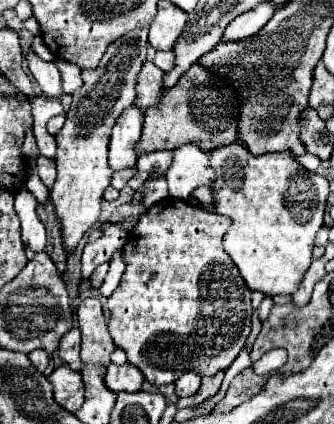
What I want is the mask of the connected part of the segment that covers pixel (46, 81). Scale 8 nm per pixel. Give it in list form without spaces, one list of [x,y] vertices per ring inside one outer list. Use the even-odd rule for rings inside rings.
[[[29,53],[27,61],[29,61],[29,71],[33,73],[41,91],[51,99],[61,97],[63,95],[63,81],[61,81],[61,73],[57,69],[57,63],[55,61],[43,61],[35,53]]]

